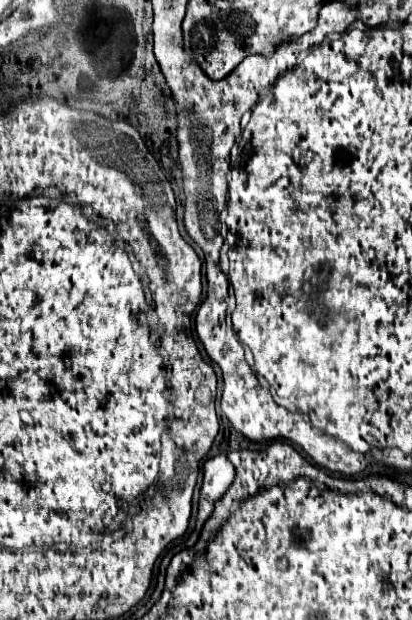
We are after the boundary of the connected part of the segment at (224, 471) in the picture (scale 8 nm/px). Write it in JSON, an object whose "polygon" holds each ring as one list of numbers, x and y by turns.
{"polygon":[[225,455,207,459,203,469,205,471,203,471,203,485,201,485,201,501,199,501,199,527,211,517,215,509,215,501,227,493,229,485,235,479,235,469]]}

